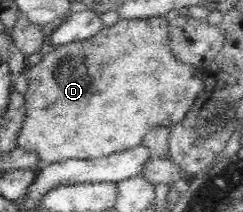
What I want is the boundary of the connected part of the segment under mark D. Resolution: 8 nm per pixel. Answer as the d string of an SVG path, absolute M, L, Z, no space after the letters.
M166 17L140 19L119 18L114 25L104 27L100 33L92 37L55 46L51 53L48 52L44 55L40 63L34 64L29 68L26 72L28 89L23 95L26 103L26 114L24 116L23 126L19 131L17 146L26 151L35 151L44 164L58 163L58 161L74 158L92 159L106 157L111 153L136 147L143 143L143 139L148 131L154 129L156 126L166 126L170 128L172 125L184 121L184 117L192 110L194 103L196 103L198 96L204 89L206 74L203 70L176 59L175 53L171 48L169 21L166 20Z

